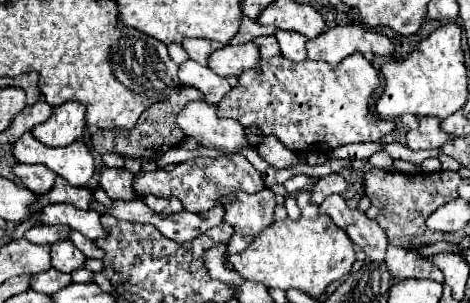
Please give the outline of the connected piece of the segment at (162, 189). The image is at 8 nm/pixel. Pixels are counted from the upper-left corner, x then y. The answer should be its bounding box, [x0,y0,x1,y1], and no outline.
[134,154,264,212]

